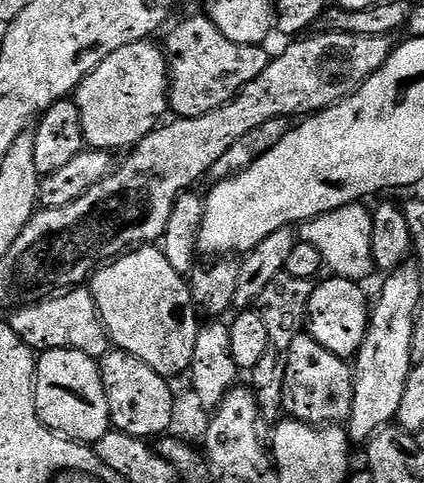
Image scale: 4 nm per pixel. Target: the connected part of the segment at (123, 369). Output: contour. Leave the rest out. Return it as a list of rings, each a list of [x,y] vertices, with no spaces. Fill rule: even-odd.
[[[110,349],[100,359],[102,384],[108,397],[108,413],[113,430],[123,431],[137,439],[153,440],[153,435],[162,437],[172,425],[174,397],[167,378],[149,368],[132,353]]]

